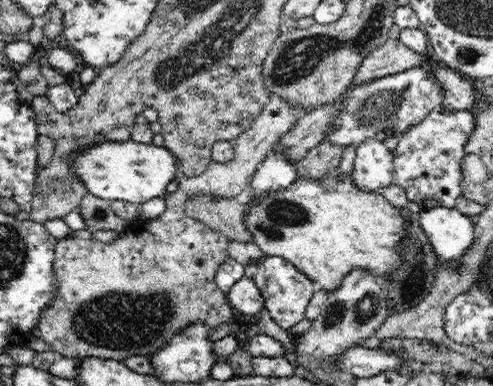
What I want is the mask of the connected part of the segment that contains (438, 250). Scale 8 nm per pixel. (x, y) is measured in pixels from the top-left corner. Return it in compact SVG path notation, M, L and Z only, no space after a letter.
M455 208L426 209L420 212L419 220L422 231L431 240L439 264L458 260L474 242L474 224Z

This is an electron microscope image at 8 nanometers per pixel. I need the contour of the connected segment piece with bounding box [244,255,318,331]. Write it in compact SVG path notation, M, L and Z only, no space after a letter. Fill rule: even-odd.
M264 255L257 261L247 264L244 277L252 280L260 289L271 318L286 331L298 324L300 320L304 320L308 303L318 290L314 280L281 256Z

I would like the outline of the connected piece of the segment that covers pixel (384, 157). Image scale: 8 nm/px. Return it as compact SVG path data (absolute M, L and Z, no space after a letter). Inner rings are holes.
M366 140L366 143L356 148L350 179L360 192L380 192L393 184L394 170L393 152L376 140Z

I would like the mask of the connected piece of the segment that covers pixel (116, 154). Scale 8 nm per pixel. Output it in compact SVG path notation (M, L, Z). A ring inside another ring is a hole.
M132 140L126 141L106 141L106 143L97 144L96 147L83 150L77 155L73 162L73 167L77 174L81 176L84 185L88 188L88 193L104 200L124 200L126 203L136 204L137 206L146 203L147 200L164 197L167 186L173 180L182 178L181 162L172 154L170 149L162 146L142 144Z

